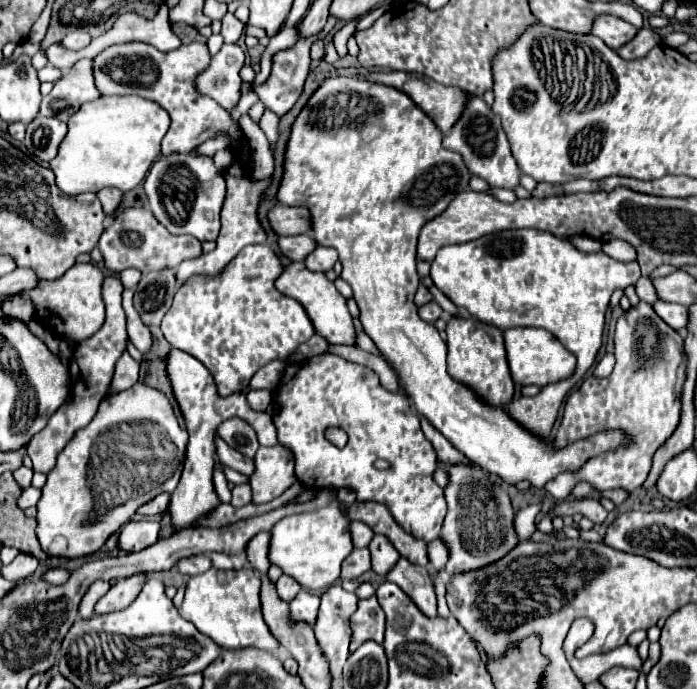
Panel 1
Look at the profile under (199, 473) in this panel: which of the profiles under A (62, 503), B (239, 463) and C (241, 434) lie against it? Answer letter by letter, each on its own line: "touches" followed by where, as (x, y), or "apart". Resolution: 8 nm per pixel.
A: touches (185, 452)
B: touches (214, 447)
C: touches (242, 420)

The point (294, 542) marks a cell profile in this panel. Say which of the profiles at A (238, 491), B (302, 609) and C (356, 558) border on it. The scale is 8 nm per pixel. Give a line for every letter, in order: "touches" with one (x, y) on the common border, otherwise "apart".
A: apart
B: touches (309, 590)
C: touches (342, 563)

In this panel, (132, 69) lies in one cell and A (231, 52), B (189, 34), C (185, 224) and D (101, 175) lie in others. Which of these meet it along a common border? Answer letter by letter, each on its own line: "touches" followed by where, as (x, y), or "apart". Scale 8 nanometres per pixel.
A: touches (207, 94)
B: touches (192, 42)
C: touches (178, 151)
D: touches (150, 100)

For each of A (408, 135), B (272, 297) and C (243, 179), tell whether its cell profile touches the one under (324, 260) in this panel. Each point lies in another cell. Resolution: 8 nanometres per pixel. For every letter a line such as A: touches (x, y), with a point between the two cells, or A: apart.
A: touches (330, 247)
B: apart
C: apart

